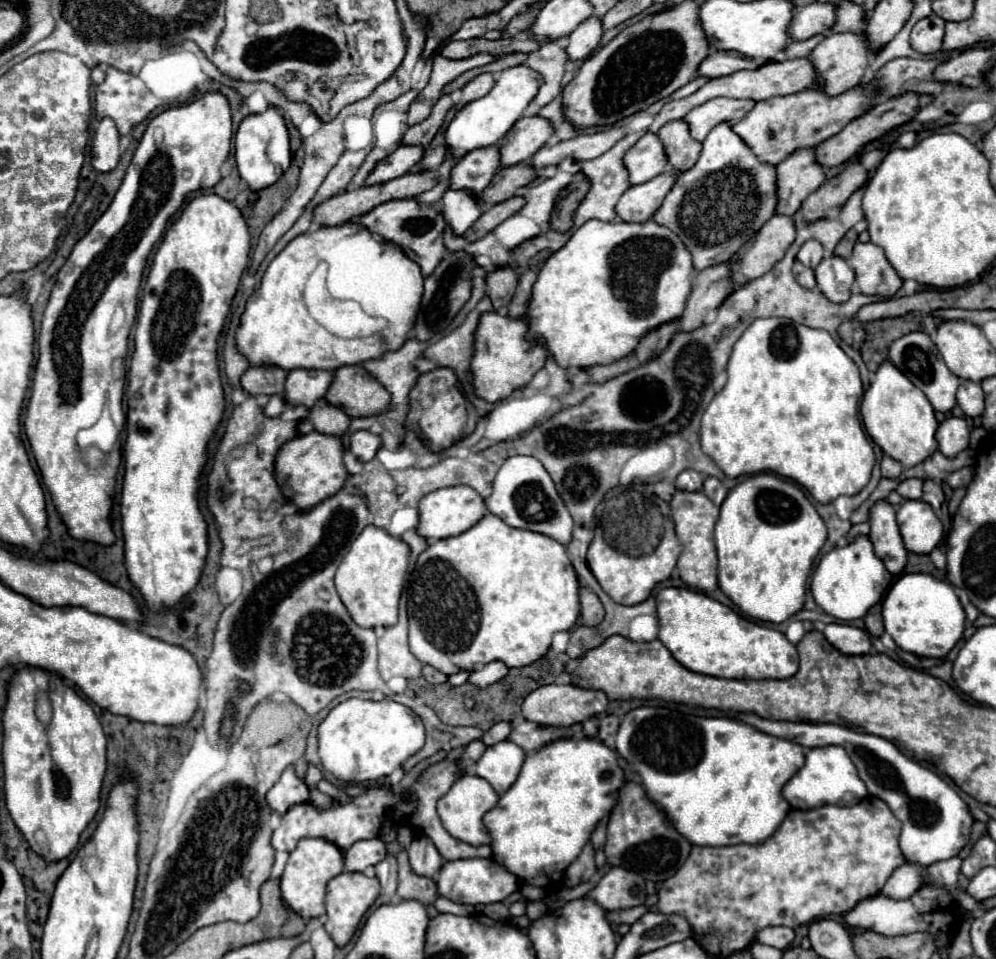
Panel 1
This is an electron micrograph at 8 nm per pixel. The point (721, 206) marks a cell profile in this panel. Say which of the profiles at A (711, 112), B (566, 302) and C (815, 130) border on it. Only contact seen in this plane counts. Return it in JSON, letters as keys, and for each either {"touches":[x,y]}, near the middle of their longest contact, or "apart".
{"A":{"touches":[713,128]},"B":{"touches":[679,238]},"C":{"touches":[749,149]}}

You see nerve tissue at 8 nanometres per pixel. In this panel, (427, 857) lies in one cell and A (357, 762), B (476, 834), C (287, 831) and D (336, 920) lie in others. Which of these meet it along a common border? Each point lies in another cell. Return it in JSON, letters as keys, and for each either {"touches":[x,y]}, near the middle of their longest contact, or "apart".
{"A":"apart","B":"apart","C":{"touches":[433,844]},"D":"apart"}

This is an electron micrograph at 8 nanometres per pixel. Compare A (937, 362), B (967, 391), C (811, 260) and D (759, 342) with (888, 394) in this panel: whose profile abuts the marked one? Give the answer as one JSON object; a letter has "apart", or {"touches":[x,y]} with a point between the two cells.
{"A":{"touches":[916,385]},"B":"apart","C":"apart","D":{"touches":[860,417]}}

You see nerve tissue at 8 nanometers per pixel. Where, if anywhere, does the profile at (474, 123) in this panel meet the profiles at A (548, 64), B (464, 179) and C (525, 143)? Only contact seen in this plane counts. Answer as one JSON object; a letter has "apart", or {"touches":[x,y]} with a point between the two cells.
{"A":{"touches":[538,77]},"B":{"touches":[478,148]},"C":{"touches":[509,129]}}

